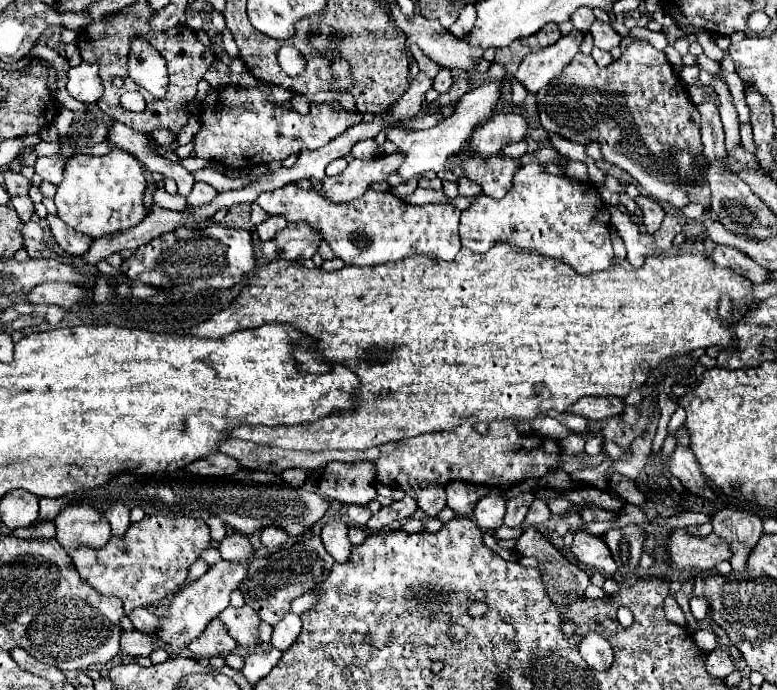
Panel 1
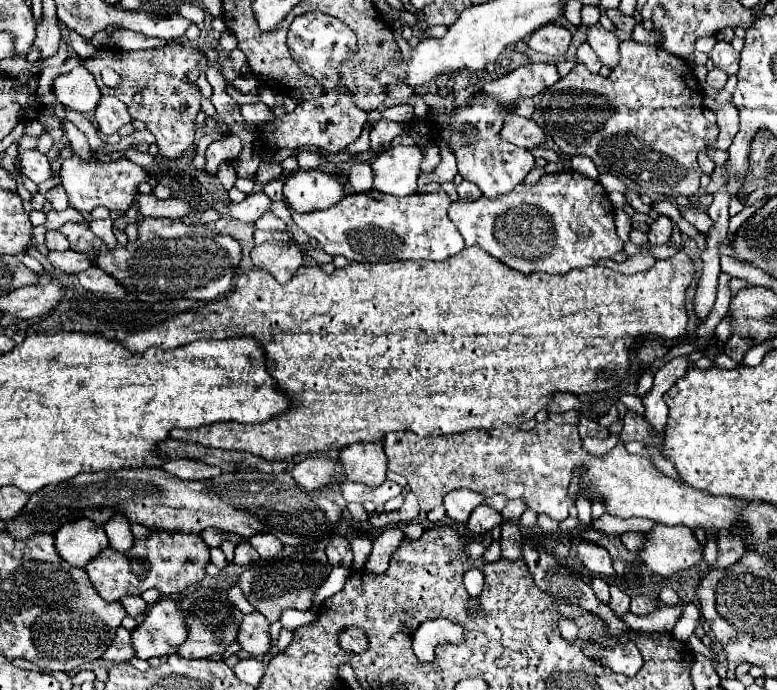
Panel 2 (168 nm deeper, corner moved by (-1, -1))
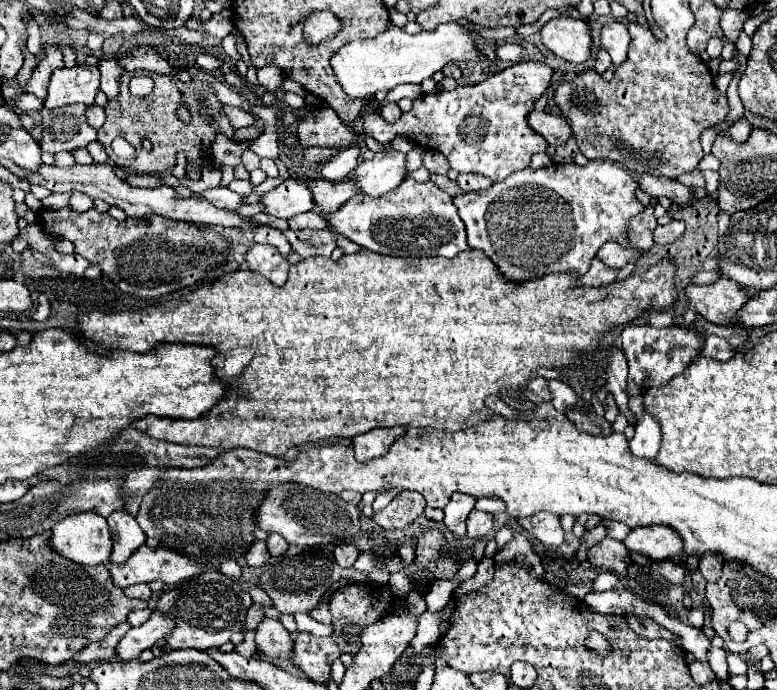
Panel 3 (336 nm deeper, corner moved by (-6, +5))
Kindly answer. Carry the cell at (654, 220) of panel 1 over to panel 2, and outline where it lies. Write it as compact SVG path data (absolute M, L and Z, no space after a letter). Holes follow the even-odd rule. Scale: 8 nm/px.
M660 215L654 225L650 227L650 233L648 233L648 243L650 245L664 245L670 241L670 235L672 235L672 221L670 217L666 215Z

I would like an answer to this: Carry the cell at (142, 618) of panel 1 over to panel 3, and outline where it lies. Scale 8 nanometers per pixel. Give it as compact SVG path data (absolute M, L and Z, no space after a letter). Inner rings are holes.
M141 583L141 585L129 585L123 591L125 591L127 597L133 597L133 599L143 599L143 601L151 599L151 589L145 583Z

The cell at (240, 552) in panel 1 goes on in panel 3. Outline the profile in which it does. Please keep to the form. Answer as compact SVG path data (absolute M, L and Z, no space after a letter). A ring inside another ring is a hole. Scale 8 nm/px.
M255 541L251 547L249 547L249 551L247 551L247 555L245 555L245 559L247 559L247 563L251 565L251 567L261 567L261 565L265 565L267 561L269 561L269 551L267 551L267 545L265 545L265 541Z

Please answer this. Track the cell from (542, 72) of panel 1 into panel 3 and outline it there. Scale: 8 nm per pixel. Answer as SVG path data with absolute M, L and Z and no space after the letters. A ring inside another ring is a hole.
M537 61L517 63L481 81L479 85L465 85L465 87L457 87L455 91L437 91L433 95L421 95L413 101L413 109L409 113L403 113L397 123L389 125L381 119L381 115L369 113L365 115L363 131L379 143L391 143L395 137L407 137L417 145L443 153L455 171L479 173L489 177L493 183L499 183L507 179L511 173L529 167L533 155L547 151L545 139L541 139L541 135L537 135L533 129L527 127L525 115L533 111L533 103L547 91L547 87L551 85L551 77L553 77L553 69L545 63L537 63Z

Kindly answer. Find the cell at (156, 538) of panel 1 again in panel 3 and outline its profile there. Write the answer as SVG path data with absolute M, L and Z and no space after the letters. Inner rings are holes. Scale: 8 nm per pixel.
M141 545L125 563L115 565L109 561L107 569L113 577L113 583L117 583L117 587L123 589L135 583L151 583L151 581L163 581L167 585L175 585L185 579L191 579L205 567L169 547L151 549L149 545Z

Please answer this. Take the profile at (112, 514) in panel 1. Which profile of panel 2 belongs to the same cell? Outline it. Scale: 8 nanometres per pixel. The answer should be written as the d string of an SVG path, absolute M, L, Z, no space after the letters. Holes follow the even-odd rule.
M116 513L114 517L110 517L106 523L104 523L104 529L106 529L106 535L110 539L110 547L120 551L120 553L126 553L132 549L134 545L134 535L130 531L130 523L124 515Z

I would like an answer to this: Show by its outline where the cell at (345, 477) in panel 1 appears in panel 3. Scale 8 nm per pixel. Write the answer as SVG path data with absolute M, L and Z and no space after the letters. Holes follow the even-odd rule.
M383 427L383 429L373 429L369 433L357 435L353 439L355 457L361 463L367 463L375 457L383 457L385 451L389 451L391 443L403 433L405 433L405 427Z

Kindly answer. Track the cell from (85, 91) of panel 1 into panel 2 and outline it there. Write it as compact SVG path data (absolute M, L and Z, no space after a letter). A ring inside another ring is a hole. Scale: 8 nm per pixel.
M82 65L74 67L70 73L58 75L54 79L52 91L62 105L66 105L68 109L76 109L80 113L94 111L102 97L94 81L94 75L88 73L88 69L84 69Z

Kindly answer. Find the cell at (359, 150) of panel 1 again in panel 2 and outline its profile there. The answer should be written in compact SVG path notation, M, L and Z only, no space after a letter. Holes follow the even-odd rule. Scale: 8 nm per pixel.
M380 119L380 121L374 125L372 133L370 133L370 143L372 143L372 149L374 149L374 147L378 147L380 143L388 143L388 141L396 139L396 137L402 133L402 129L404 129L404 127L402 127L400 123L396 123L396 121Z

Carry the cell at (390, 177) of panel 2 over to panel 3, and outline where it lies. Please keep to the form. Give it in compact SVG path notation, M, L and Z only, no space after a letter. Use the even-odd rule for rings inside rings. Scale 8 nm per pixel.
M383 149L375 153L373 159L361 161L349 177L359 183L363 193L377 197L395 191L407 179L405 173L405 155L393 149Z

